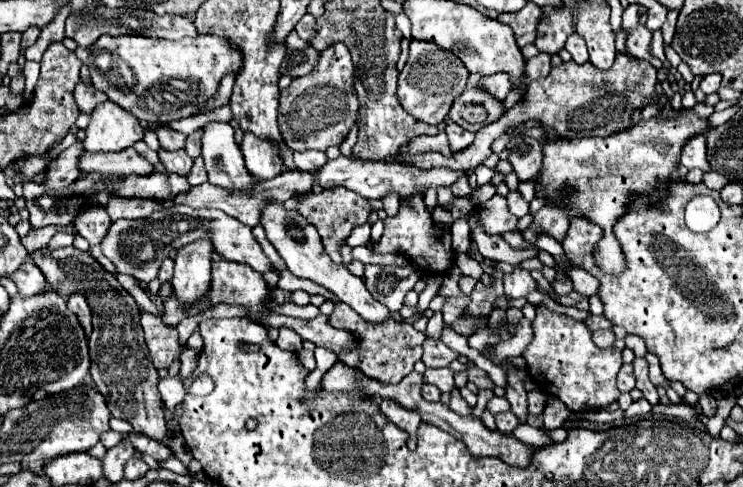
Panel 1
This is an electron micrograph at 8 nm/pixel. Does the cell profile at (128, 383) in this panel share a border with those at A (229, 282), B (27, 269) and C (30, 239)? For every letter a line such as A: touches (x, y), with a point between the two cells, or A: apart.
A: apart
B: touches (38, 269)
C: touches (38, 249)

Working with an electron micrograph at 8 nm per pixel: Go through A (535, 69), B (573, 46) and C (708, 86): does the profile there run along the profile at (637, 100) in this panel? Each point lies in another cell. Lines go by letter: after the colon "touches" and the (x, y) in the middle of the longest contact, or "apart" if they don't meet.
A: touches (541, 77)
B: touches (579, 63)
C: apart

